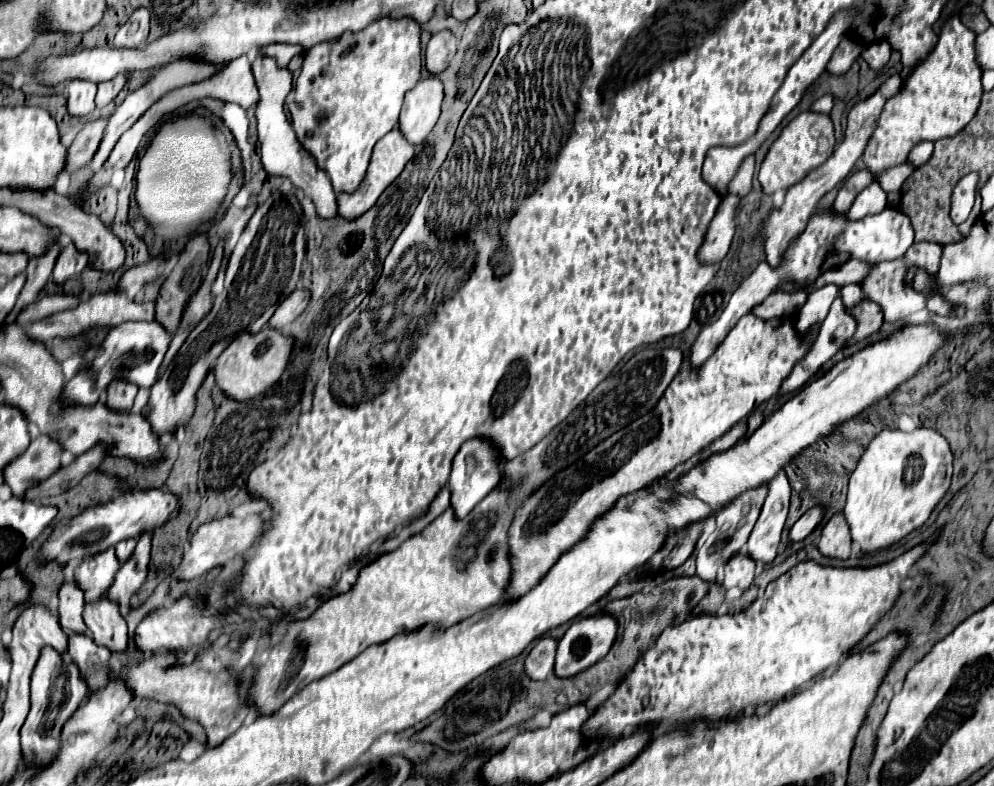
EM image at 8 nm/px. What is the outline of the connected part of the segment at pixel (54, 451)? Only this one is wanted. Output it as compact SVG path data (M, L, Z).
M48 435L36 437L30 447L4 469L4 479L16 497L24 497L28 487L36 487L60 469L62 447Z

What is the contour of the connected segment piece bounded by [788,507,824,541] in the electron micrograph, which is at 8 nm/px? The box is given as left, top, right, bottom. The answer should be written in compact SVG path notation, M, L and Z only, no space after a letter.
M812 507L810 511L806 511L806 513L792 525L792 529L790 529L790 533L788 533L790 541L802 541L806 535L810 535L812 529L822 521L822 515L824 515L822 507Z

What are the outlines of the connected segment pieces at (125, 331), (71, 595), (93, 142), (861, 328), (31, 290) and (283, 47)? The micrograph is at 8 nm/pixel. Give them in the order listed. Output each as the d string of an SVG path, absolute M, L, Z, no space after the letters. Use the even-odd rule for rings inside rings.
M122 323L114 329L110 329L108 337L104 339L102 347L104 353L98 355L90 367L82 373L78 373L70 383L64 385L64 401L66 403L80 403L80 405L92 405L96 399L100 399L100 393L108 383L116 377L124 377L130 383L136 383L138 387L150 389L158 381L158 373L164 361L164 355L168 351L168 343L172 341L174 333L164 331L160 323ZM74 383L92 383L92 385L74 385Z
M72 577L66 579L66 583L60 589L60 625L70 633L86 633L88 627L82 619L84 611L84 593L76 585Z
M96 119L96 121L90 121L82 127L82 131L76 135L72 145L68 147L64 173L68 173L68 175L74 173L76 169L84 167L94 157L98 145L100 145L104 127L106 127L106 119Z
M870 301L860 303L858 307L850 309L850 313L852 313L852 315L856 317L856 321L858 321L858 331L856 331L856 335L852 337L850 343L856 343L856 341L864 339L866 335L872 335L874 331L880 329L880 325L882 325L882 321L884 321L880 305L878 305L878 303L870 303Z
M56 243L56 247L48 247L48 251L44 255L40 255L40 259L30 259L30 263L26 267L26 285L24 285L24 289L20 293L20 299L18 299L14 311L6 317L6 323L14 323L18 311L24 305L28 305L28 303L38 299L40 289L46 285L48 275L54 269L54 263L56 263L56 257L58 257L60 249L62 249L62 243Z
M272 43L272 45L268 45L268 51L266 51L266 53L268 53L270 57L276 57L276 61L278 61L280 67L286 67L288 61L290 61L294 55L302 53L302 47L300 47L300 45L290 45L290 43Z

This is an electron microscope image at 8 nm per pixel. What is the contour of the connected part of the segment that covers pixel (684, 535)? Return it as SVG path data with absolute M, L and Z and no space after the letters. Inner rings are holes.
M694 523L692 527L686 527L684 531L670 535L668 541L664 543L664 561L660 569L674 569L682 565L690 557L700 537L700 531L702 531L702 523Z

